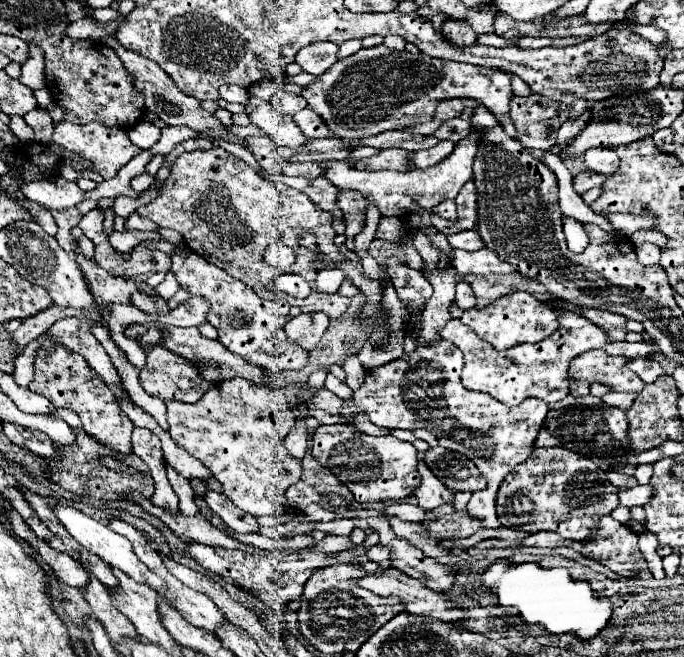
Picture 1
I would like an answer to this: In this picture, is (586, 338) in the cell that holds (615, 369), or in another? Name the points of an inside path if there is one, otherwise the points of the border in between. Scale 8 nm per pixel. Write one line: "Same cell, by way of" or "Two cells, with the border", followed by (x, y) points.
Two cells, with the border (570, 381), (569, 366), (571, 362), (577, 356), (589, 350), (602, 350), (609, 356), (627, 357), (629, 359)

